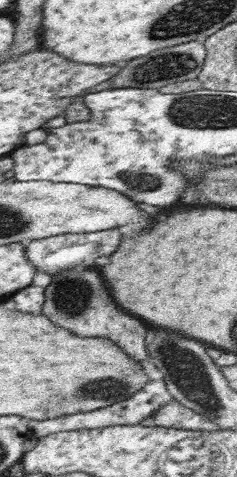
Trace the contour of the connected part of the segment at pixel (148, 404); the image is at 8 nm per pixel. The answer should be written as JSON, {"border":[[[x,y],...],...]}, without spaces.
{"border":[[[164,379],[155,380],[149,382],[139,393],[135,393],[133,397],[129,397],[125,401],[115,402],[115,405],[54,419],[31,420],[29,426],[32,429],[32,436],[35,436],[39,440],[42,437],[62,431],[68,432],[82,429],[101,429],[114,425],[144,424],[149,417],[153,417],[153,415],[157,413],[157,410],[160,410],[160,407],[170,404],[173,401],[175,401],[175,399],[173,395],[170,394],[166,381]]]}

